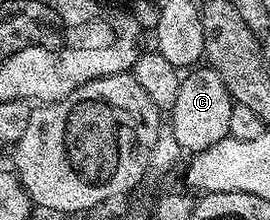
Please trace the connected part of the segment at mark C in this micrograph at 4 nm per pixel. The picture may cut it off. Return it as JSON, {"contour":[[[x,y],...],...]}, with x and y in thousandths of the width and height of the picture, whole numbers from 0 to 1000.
{"contour":[[[737,295],[696,318],[670,355],[670,405],[656,405],[656,459],[626,509],[626,573],[641,586],[641,623],[656,623],[656,659],[681,691],[719,695],[774,677],[774,659],[804,659],[804,641],[848,618],[848,514],[859,477],[848,405],[833,405],[833,368],[774,295]]]}

